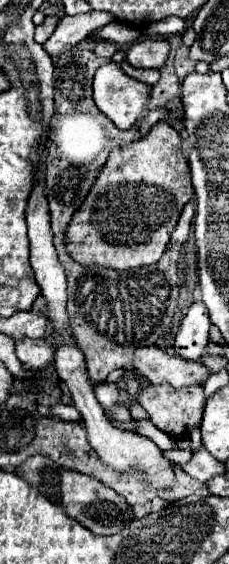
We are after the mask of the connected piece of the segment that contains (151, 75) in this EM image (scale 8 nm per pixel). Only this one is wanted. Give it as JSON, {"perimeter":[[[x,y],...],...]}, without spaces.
{"perimeter":[[[123,61],[121,69],[123,69],[129,77],[133,77],[133,79],[137,79],[137,81],[143,81],[143,83],[147,83],[147,85],[155,85],[155,83],[161,79],[161,73],[159,73],[157,69],[135,69],[135,67],[131,67],[127,61]]]}

